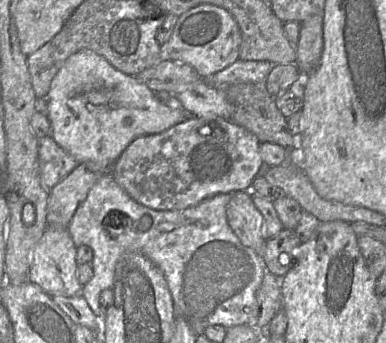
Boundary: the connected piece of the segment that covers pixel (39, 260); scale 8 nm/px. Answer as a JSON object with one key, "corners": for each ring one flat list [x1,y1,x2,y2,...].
{"corners":[[48,225,35,245,29,269,28,280,40,287,50,296,76,296,82,294,83,285,77,277,77,247,68,228]]}

